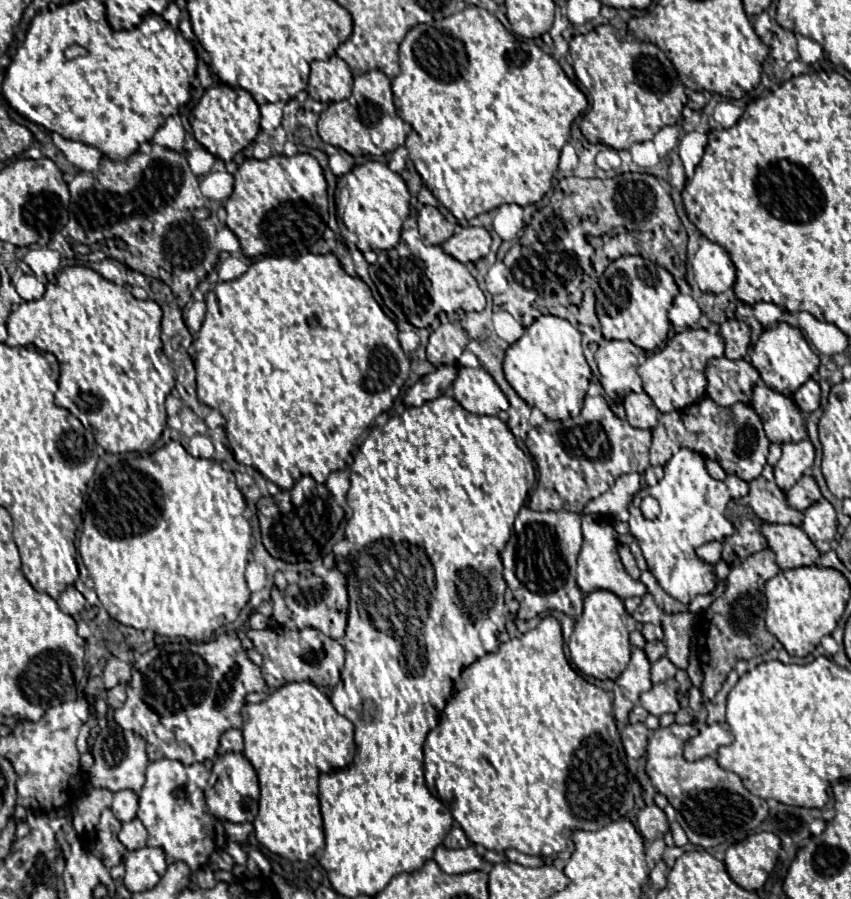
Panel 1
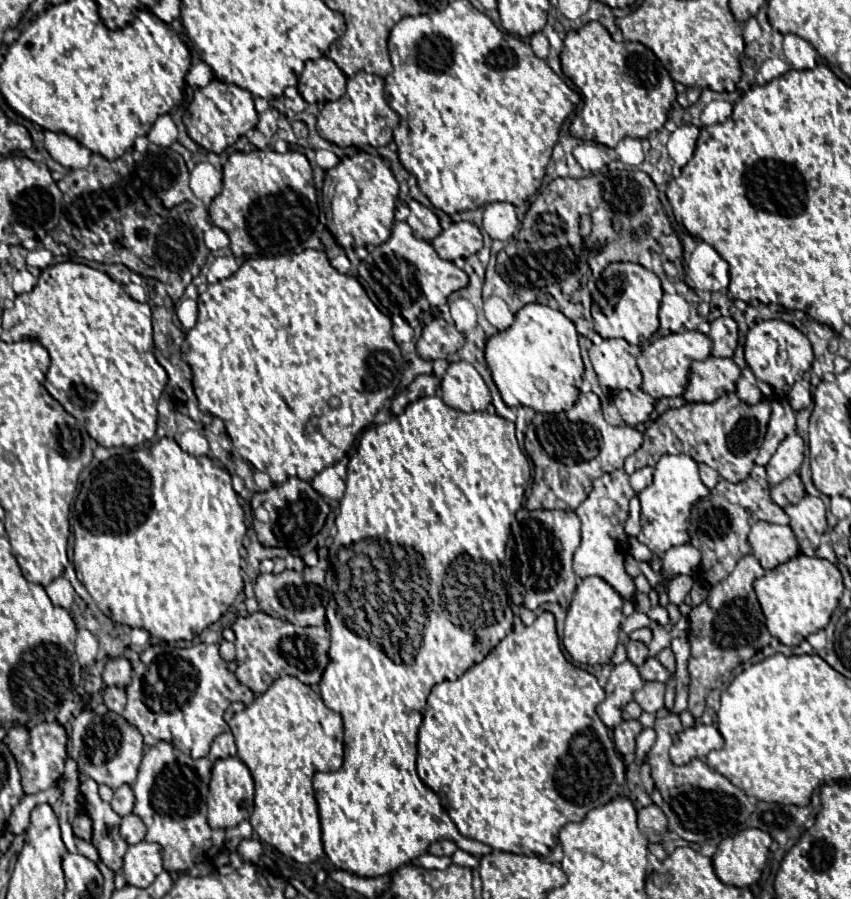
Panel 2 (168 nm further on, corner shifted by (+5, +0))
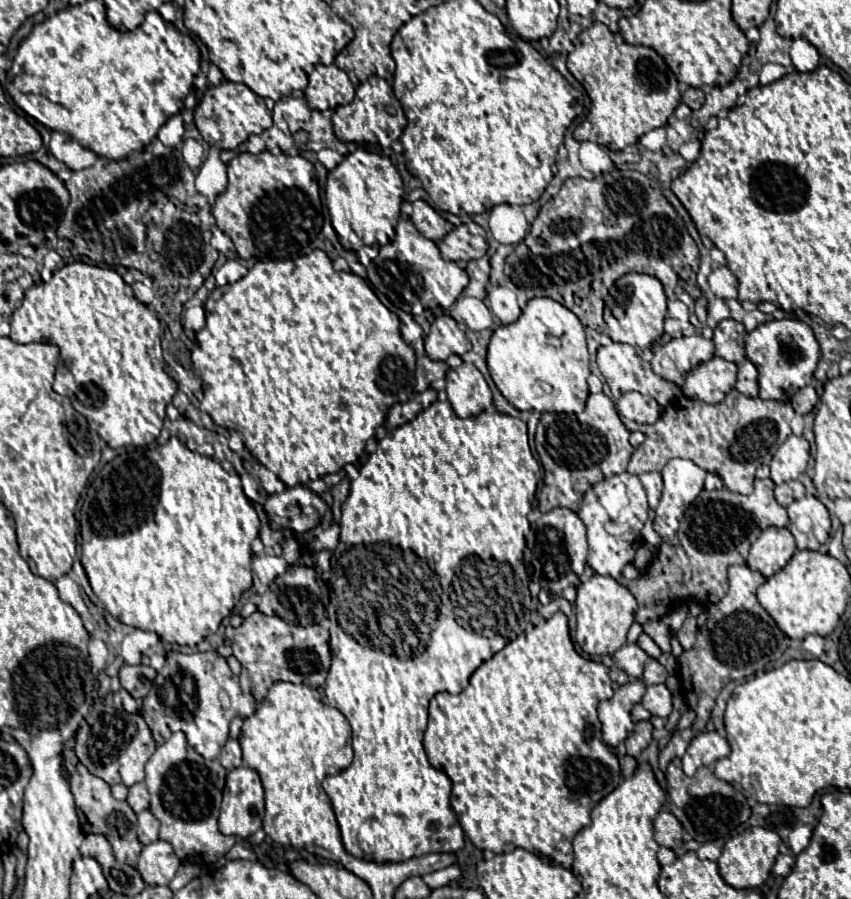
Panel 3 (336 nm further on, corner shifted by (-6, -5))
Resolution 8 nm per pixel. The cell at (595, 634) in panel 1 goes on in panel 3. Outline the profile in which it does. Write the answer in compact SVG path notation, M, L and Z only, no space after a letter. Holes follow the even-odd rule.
M594 573L588 581L582 581L578 585L578 597L576 597L576 617L578 617L576 641L580 649L588 655L612 655L626 643L626 633L634 623L636 609L638 603L634 595L616 579Z

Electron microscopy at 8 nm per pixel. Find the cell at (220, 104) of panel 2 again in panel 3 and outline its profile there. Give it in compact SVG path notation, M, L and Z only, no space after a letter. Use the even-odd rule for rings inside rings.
M224 81L216 87L206 89L202 101L194 109L194 123L208 145L218 149L236 149L248 139L248 135L260 135L272 127L272 115L264 99L260 95L254 95L246 85Z

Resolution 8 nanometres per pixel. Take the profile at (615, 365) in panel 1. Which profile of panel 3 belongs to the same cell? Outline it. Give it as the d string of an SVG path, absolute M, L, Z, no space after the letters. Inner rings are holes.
M610 343L608 347L598 347L598 367L602 371L602 375L606 377L606 383L610 385L612 389L612 395L614 399L618 399L620 395L628 393L628 391L638 391L642 395L648 395L652 399L656 399L662 407L668 405L676 393L678 393L678 387L662 377L658 377L652 369L650 369L650 363L644 361L636 347L624 343Z

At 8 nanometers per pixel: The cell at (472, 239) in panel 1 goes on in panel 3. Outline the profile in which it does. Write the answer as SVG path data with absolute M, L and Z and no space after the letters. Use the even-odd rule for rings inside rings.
M471 221L452 229L450 233L446 233L438 241L438 249L440 249L442 257L450 259L450 261L480 259L486 255L488 250L488 243L485 237L485 230Z

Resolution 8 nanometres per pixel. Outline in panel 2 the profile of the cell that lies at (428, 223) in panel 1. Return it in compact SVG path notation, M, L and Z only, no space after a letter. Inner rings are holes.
M411 200L409 202L411 214L407 218L407 224L413 228L413 236L425 242L431 242L435 236L441 234L441 224L439 218L433 214L433 210L429 210L427 206Z

